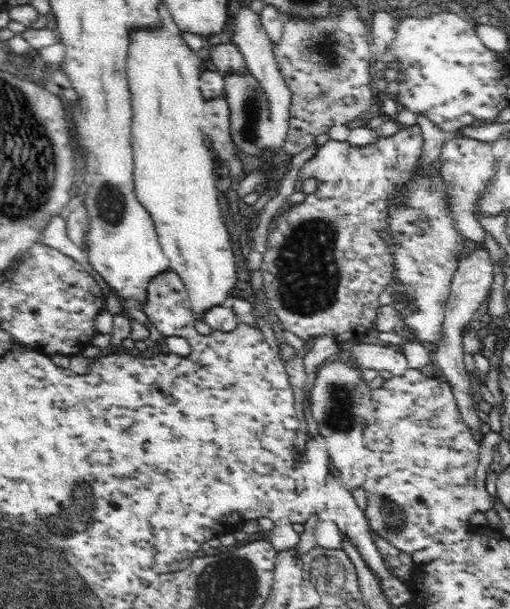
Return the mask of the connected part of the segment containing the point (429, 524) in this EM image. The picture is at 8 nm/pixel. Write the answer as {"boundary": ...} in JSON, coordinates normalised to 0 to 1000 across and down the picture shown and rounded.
{"boundary":[[[798,603],[790,614],[771,616],[767,621],[749,622],[749,632],[745,635],[735,635],[735,640],[727,640],[727,657],[739,660],[739,670],[716,686],[716,719],[724,719],[727,726],[727,736],[739,739],[739,729],[751,729],[751,726],[763,726],[763,732],[771,736],[763,745],[763,755],[755,755],[747,765],[727,765],[720,782],[716,782],[716,791],[712,791],[712,805],[720,810],[720,833],[714,837],[714,846],[720,849],[720,854],[725,857],[727,870],[735,872],[739,878],[755,883],[763,892],[775,895],[775,900],[802,910],[818,929],[820,926],[829,926],[829,920],[845,920],[839,901],[853,900],[861,906],[863,890],[867,893],[884,893],[884,887],[900,887],[900,880],[908,880],[908,874],[918,874],[922,870],[924,860],[920,851],[931,844],[933,836],[927,833],[927,814],[924,808],[931,801],[931,768],[935,768],[935,752],[939,752],[939,732],[941,726],[935,726],[920,701],[912,696],[912,691],[906,688],[904,678],[898,672],[896,658],[890,652],[888,639],[884,632],[861,619],[833,617],[825,609]]]}

